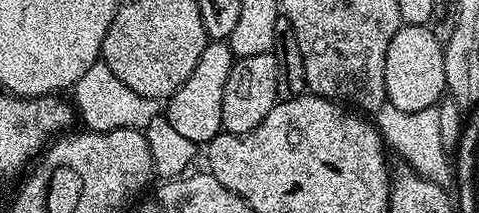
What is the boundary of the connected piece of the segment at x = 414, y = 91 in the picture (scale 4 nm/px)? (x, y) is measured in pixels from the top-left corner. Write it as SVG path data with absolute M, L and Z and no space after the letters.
M400 26L393 41L389 41L389 53L385 53L387 102L405 113L436 106L447 90L443 50L444 44L439 43L430 26Z

